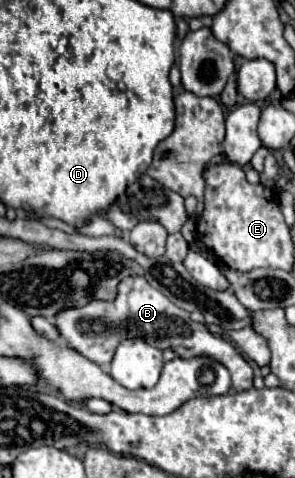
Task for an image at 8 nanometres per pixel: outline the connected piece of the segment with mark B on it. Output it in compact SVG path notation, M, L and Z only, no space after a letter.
M127 276L117 286L115 300L91 300L81 308L65 308L55 314L53 324L57 326L61 338L69 348L89 358L95 364L109 364L121 340L139 338L147 344L153 344L159 350L171 348L179 358L197 358L207 356L215 362L221 362L231 374L231 386L237 392L253 388L253 368L251 364L235 350L231 342L221 336L215 336L207 330L205 324L193 322L189 312L177 308L167 296L161 296L143 276Z

